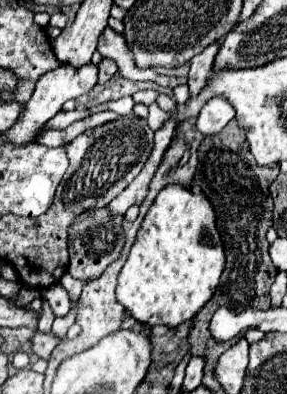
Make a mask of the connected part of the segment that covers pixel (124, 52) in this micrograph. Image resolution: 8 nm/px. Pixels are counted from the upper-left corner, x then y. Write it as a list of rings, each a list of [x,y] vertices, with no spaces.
[[[106,26],[104,34],[100,34],[100,38],[98,38],[98,52],[104,58],[112,58],[118,64],[120,76],[124,76],[128,80],[152,80],[160,86],[170,86],[170,88],[176,88],[178,84],[186,84],[186,80],[188,80],[188,78],[176,78],[176,76],[172,76],[172,78],[162,76],[162,74],[156,74],[152,68],[146,68],[146,70],[136,68],[132,52],[124,42],[124,36],[114,32],[110,26]]]

